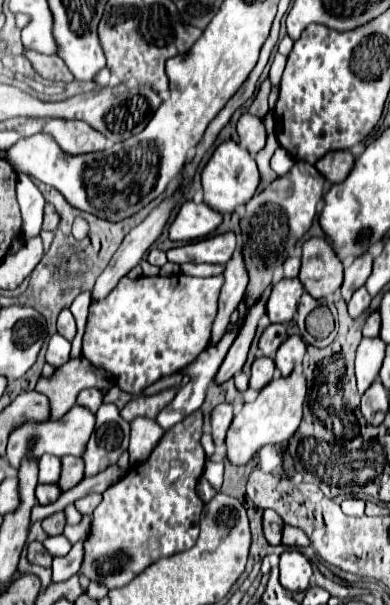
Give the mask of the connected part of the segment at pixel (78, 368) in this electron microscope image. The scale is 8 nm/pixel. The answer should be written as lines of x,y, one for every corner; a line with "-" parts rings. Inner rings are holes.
83,357
69,359
61,369
53,373
53,377
41,377
35,391
46,395
51,405
51,421
60,419
75,405
77,393
81,389
97,388
110,389
114,384
112,375
105,369
93,367

